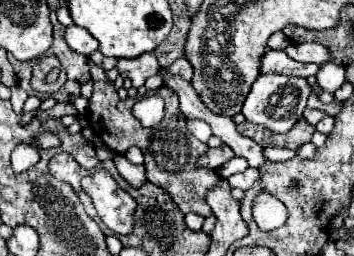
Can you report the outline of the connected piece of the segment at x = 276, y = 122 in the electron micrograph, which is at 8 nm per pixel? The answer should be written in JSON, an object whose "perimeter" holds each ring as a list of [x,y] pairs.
{"perimeter":[[[260,74],[256,82],[252,84],[250,94],[246,96],[246,102],[242,106],[242,114],[248,122],[268,126],[276,134],[284,134],[290,130],[300,118],[306,108],[306,100],[310,94],[310,84],[300,76],[288,76],[288,74]]]}

